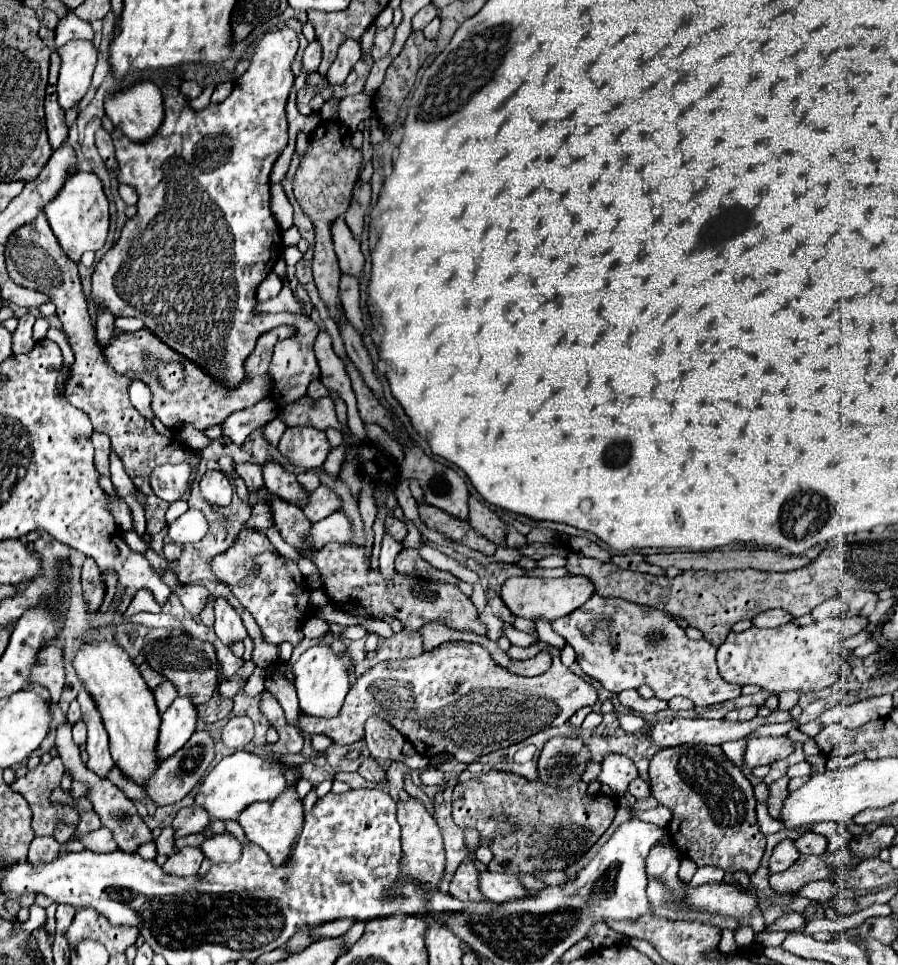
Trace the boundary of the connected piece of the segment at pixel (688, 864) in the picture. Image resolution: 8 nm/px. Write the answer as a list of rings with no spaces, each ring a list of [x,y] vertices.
[[[683,858],[683,860],[681,860],[681,868],[679,868],[679,878],[681,878],[683,882],[691,882],[695,870],[697,870],[697,864],[693,864],[689,858]]]

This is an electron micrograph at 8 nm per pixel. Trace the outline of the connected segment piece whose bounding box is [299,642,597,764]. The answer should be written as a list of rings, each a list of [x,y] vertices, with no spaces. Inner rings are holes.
[[[447,642],[447,644],[437,646],[431,652],[423,652],[417,658],[381,662],[357,678],[357,684],[349,690],[337,718],[325,720],[325,718],[309,718],[309,716],[301,714],[299,726],[303,730],[307,730],[309,734],[325,734],[337,744],[353,744],[365,736],[365,720],[369,716],[379,716],[379,714],[385,718],[387,716],[385,708],[387,708],[387,704],[391,704],[391,708],[397,710],[395,712],[397,714],[395,728],[405,738],[409,738],[411,744],[415,744],[417,754],[433,758],[437,754],[447,752],[447,754],[453,754],[457,762],[471,764],[481,754],[489,754],[493,750],[501,750],[511,744],[517,744],[523,738],[529,738],[543,728],[561,726],[579,708],[593,706],[597,702],[597,690],[591,684],[587,684],[585,680],[581,680],[579,676],[575,676],[567,666],[561,664],[561,660],[559,660],[561,652],[557,648],[553,648],[545,642],[537,642],[535,646],[529,646],[529,648],[511,646],[511,650],[507,654],[515,660],[527,660],[527,658],[537,656],[539,652],[549,652],[553,658],[553,664],[545,674],[533,676],[533,678],[523,678],[523,676],[509,674],[507,670],[501,670],[499,666],[493,664],[489,652],[483,646],[467,644],[467,642]],[[459,680],[461,680],[461,686],[455,692],[455,684]]]

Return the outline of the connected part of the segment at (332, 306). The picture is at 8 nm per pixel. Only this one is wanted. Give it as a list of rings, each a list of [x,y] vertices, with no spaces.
[[[323,120],[315,128],[315,132],[311,134],[309,148],[305,150],[305,156],[301,158],[301,164],[299,164],[295,180],[293,180],[293,194],[295,194],[297,202],[301,204],[303,212],[311,218],[311,222],[315,226],[315,246],[313,246],[315,284],[317,284],[317,290],[319,290],[321,298],[325,300],[331,316],[337,322],[339,322],[339,318],[343,318],[343,312],[337,304],[339,302],[339,290],[337,288],[339,288],[341,270],[339,270],[337,256],[333,250],[329,226],[335,218],[345,214],[349,200],[351,200],[353,184],[357,180],[357,174],[359,174],[359,166],[361,166],[361,150],[355,150],[351,146],[349,128],[345,124],[341,124],[339,120]]]

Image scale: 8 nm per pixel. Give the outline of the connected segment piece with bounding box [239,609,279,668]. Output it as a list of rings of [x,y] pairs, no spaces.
[[[244,609],[239,615],[247,629],[248,635],[254,642],[252,661],[256,666],[266,668],[277,662],[279,660],[279,646],[269,644],[264,640],[260,627],[248,610]]]

